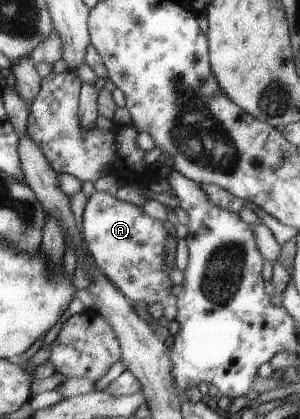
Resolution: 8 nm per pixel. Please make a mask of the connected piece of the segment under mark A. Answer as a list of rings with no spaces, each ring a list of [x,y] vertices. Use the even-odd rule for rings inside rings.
[[[95,192],[85,203],[83,209],[83,235],[95,263],[102,269],[132,303],[144,301],[146,305],[174,303],[177,297],[170,295],[174,282],[171,278],[171,269],[166,263],[166,241],[168,241],[168,229],[163,221],[157,220],[142,211],[141,206],[129,202],[120,201],[111,193]]]

